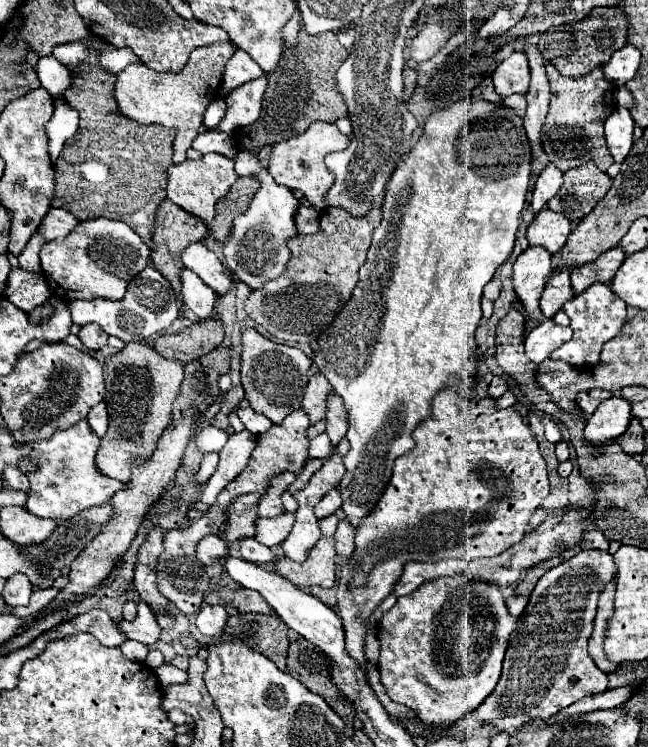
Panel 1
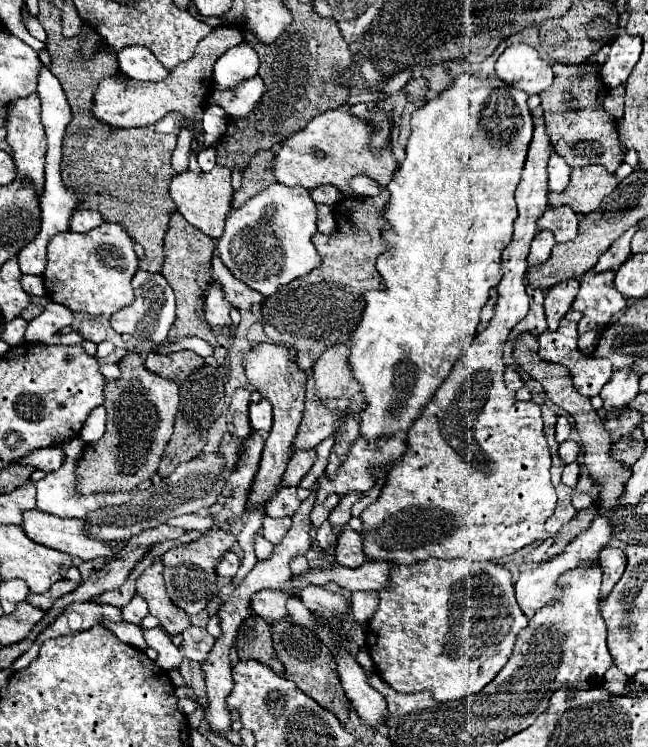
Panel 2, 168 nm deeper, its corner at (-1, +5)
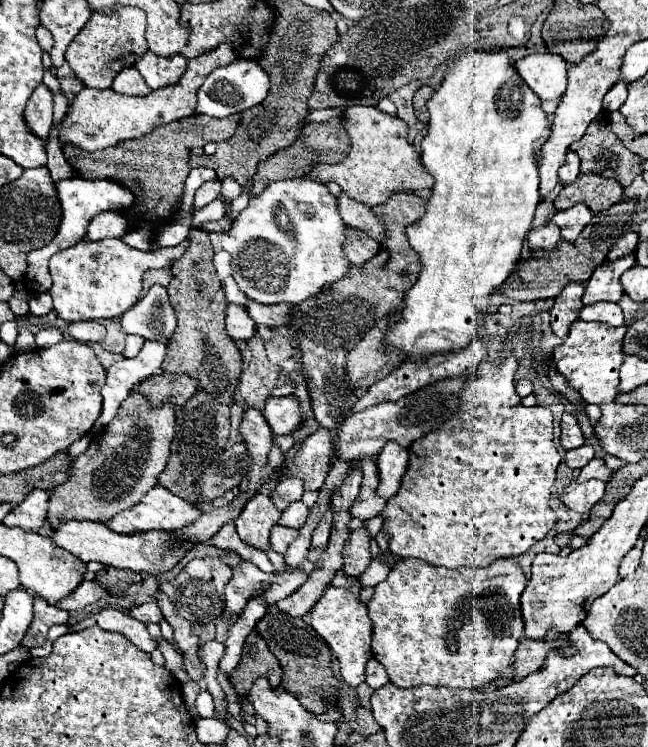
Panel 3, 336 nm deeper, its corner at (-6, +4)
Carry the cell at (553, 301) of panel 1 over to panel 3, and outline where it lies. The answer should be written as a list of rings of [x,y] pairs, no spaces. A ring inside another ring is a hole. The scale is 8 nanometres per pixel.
[[[570,283],[562,289],[562,293],[556,297],[556,303],[550,311],[550,327],[554,331],[554,335],[558,337],[566,337],[570,323],[578,319],[582,305],[582,293],[584,293],[584,285],[582,283]]]

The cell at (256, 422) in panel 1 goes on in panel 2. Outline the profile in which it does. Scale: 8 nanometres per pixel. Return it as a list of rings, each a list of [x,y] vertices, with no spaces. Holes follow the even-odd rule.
[[[261,400],[257,404],[251,404],[249,406],[249,422],[251,422],[251,428],[261,432],[261,434],[267,434],[271,430],[271,424],[273,424],[273,414],[271,414],[271,404],[267,400]]]

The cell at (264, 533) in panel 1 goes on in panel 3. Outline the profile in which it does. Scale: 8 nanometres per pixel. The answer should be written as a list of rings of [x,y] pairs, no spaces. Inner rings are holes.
[[[274,525],[272,535],[270,535],[270,547],[276,553],[282,553],[284,555],[284,551],[292,543],[292,539],[296,539],[296,535],[298,535],[296,529],[288,529],[288,527],[282,527],[282,525]]]

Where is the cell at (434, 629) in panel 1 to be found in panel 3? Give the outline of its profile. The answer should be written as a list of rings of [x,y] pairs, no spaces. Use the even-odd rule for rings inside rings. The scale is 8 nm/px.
[[[402,559],[392,567],[388,579],[374,587],[374,595],[368,603],[374,623],[372,655],[386,667],[390,681],[404,689],[420,685],[476,689],[490,685],[514,663],[514,653],[524,631],[520,615],[520,595],[524,587],[526,575],[512,559],[496,559],[482,569],[448,569],[430,565],[422,559]]]

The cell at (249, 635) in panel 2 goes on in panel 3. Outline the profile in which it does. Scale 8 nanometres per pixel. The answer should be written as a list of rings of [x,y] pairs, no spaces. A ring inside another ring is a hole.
[[[252,631],[244,641],[240,663],[236,665],[236,671],[232,671],[228,681],[238,695],[246,697],[258,677],[268,679],[270,687],[278,687],[282,679],[282,669],[278,665],[278,659],[270,653],[266,641],[256,635],[256,631]]]

